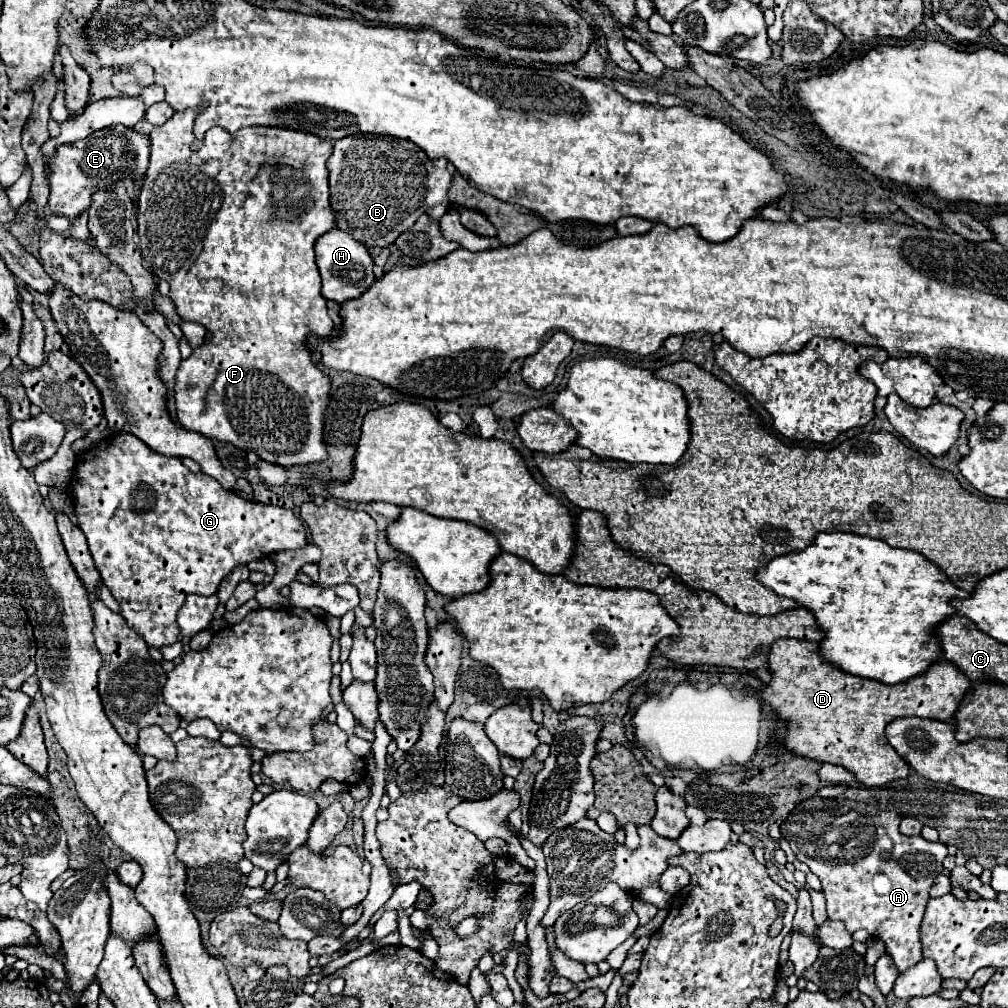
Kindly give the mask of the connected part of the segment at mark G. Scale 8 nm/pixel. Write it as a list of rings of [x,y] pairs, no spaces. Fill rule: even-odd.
[[[133,434],[105,436],[97,446],[85,452],[85,458],[81,454],[69,486],[73,488],[71,496],[77,526],[87,536],[103,584],[119,602],[119,614],[125,618],[127,626],[137,630],[151,648],[177,642],[177,610],[183,606],[187,594],[211,596],[235,566],[307,544],[305,528],[301,520],[295,518],[293,510],[245,500],[237,492],[221,488],[215,478],[203,472],[191,472],[179,458],[153,452]]]

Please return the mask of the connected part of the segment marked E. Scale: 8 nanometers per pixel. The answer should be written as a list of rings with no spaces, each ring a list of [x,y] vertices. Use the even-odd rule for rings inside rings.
[[[111,126],[105,130],[93,132],[89,138],[59,146],[57,156],[49,160],[49,208],[57,216],[65,216],[69,220],[77,218],[83,210],[91,206],[91,194],[101,188],[109,188],[117,180],[129,180],[137,186],[137,180],[131,180],[131,164],[137,164],[139,172],[147,172],[149,164],[149,138],[139,134],[133,128]]]

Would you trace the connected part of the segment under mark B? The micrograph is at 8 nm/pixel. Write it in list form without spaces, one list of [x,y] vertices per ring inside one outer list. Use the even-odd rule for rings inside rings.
[[[353,134],[333,142],[333,154],[327,162],[329,188],[331,188],[331,208],[335,212],[337,228],[349,232],[355,240],[365,246],[391,246],[401,232],[411,228],[421,214],[439,220],[449,210],[449,186],[451,174],[447,170],[445,158],[429,158],[411,140],[401,140],[381,134]]]

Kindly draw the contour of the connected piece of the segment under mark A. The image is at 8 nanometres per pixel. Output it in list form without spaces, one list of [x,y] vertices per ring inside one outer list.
[[[807,798],[803,800],[781,824],[783,838],[789,840],[791,850],[799,862],[805,862],[809,870],[819,876],[823,884],[823,894],[827,898],[827,914],[831,920],[843,920],[847,932],[867,930],[885,942],[887,954],[893,958],[899,972],[911,968],[921,960],[919,928],[929,900],[929,890],[935,878],[943,872],[943,858],[947,856],[947,846],[943,842],[927,842],[921,836],[903,836],[895,824],[887,828],[883,814],[865,802],[853,800],[823,800]]]

